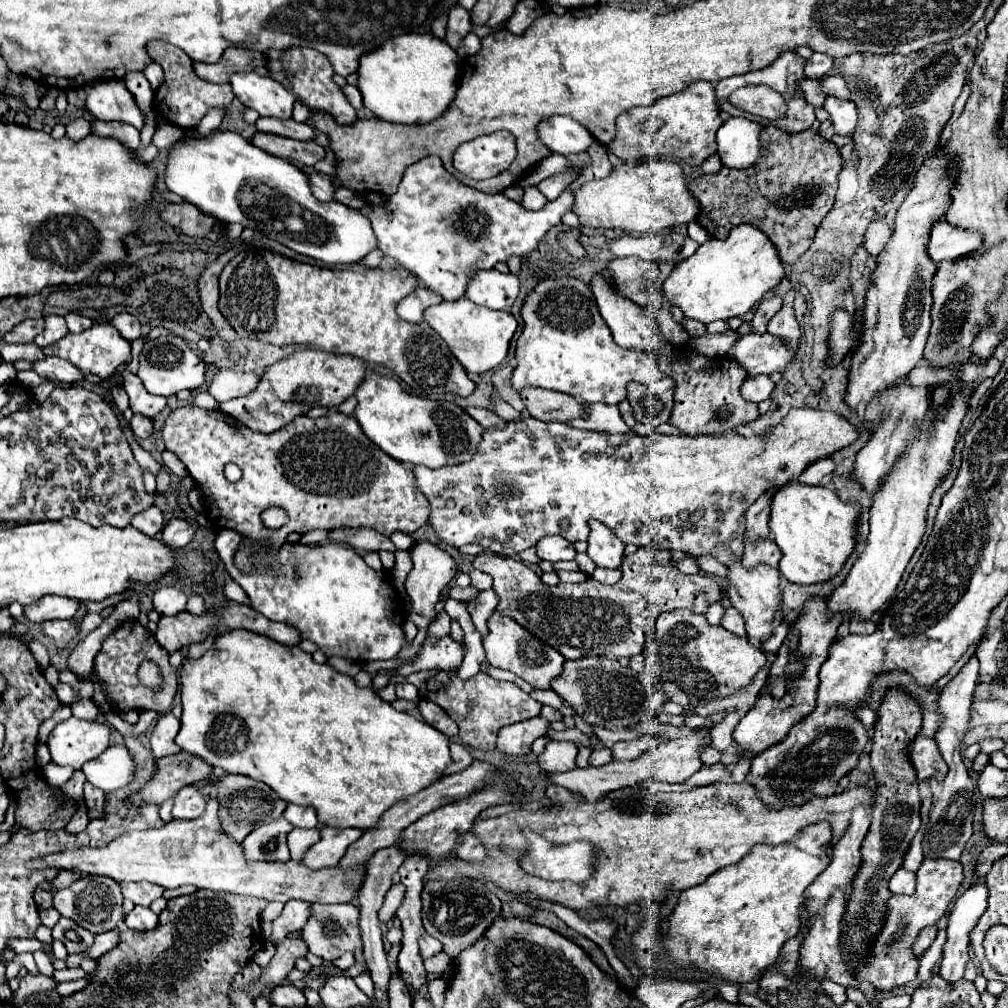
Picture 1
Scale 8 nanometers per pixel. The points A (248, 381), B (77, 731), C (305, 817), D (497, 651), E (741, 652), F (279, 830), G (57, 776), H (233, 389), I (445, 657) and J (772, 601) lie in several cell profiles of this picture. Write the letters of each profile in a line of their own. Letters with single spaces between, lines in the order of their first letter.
A H
B
C
D
E
F
G
I
J

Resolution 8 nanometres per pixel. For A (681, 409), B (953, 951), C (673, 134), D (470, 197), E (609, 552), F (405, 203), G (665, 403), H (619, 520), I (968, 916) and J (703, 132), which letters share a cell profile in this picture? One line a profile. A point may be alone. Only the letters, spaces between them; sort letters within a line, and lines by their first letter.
A
B I
C J
D F
E
G
H

